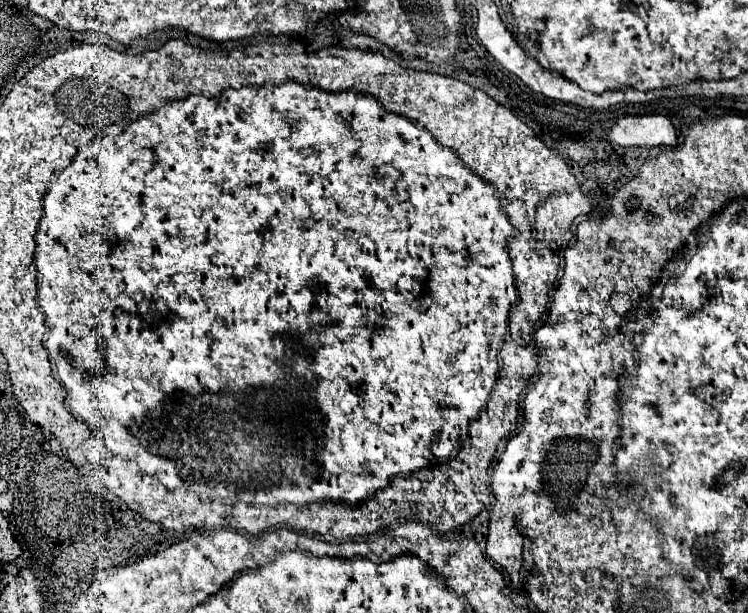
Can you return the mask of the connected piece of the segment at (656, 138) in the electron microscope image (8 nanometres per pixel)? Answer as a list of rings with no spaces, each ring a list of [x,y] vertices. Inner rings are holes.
[[[624,116],[606,136],[620,146],[676,146],[676,128],[668,116]]]

